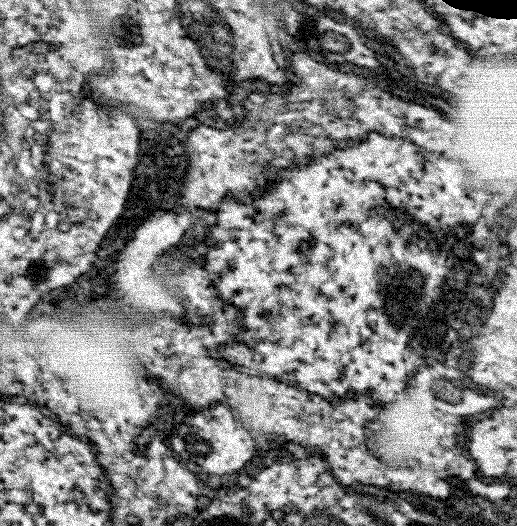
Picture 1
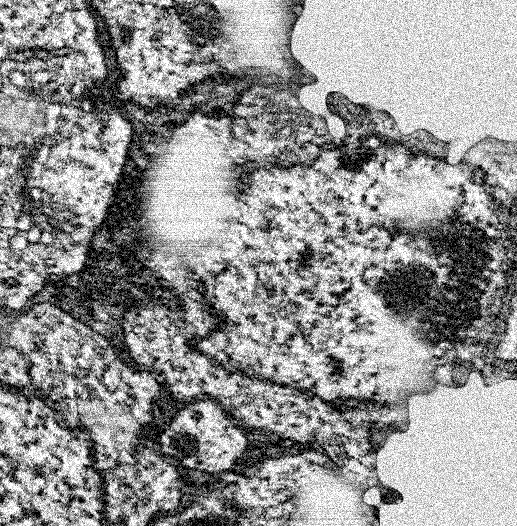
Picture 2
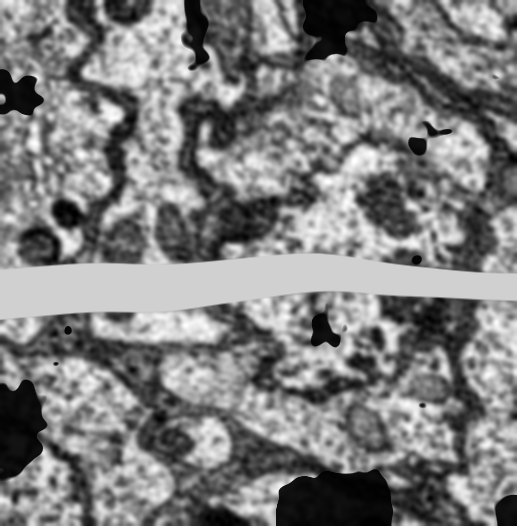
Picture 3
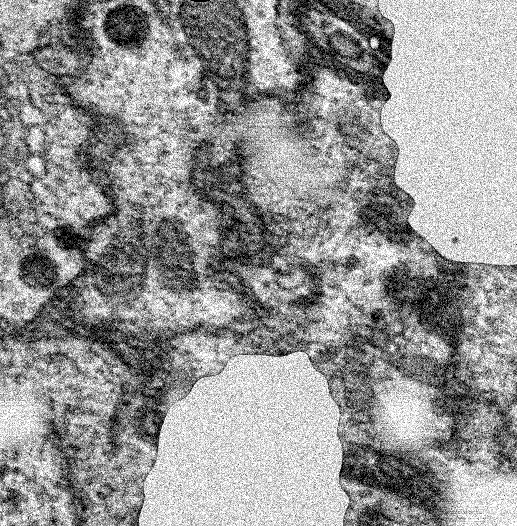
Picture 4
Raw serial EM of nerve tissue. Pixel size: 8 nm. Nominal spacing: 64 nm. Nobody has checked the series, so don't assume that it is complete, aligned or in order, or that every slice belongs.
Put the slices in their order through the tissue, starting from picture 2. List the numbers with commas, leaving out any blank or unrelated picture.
2, 1, 3, 4

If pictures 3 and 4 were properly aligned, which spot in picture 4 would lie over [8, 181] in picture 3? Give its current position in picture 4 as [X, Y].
[7, 204]

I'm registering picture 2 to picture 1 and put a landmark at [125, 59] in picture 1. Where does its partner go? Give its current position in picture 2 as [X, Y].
[121, 60]

